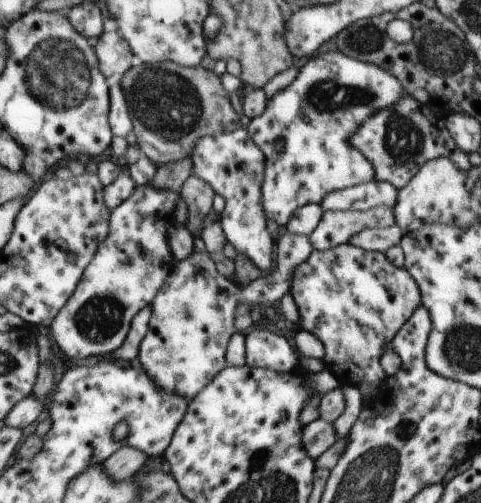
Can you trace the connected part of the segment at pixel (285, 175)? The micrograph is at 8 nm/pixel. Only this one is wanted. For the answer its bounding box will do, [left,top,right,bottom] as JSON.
[245,51,408,227]

